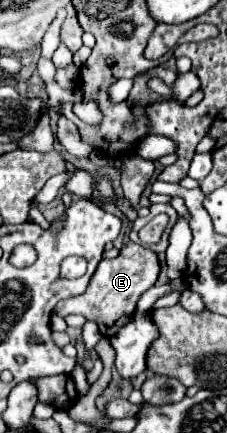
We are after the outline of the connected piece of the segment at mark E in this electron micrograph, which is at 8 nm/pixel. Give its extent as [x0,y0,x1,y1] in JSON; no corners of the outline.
[56,242,160,338]

